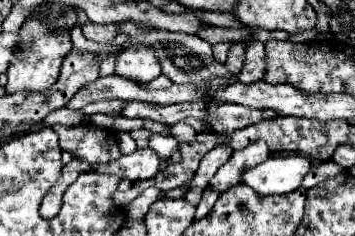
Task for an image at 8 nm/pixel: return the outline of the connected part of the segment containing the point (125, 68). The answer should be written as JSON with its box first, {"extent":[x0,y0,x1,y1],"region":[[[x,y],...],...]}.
{"extent":[115,47,161,83],"region":[[[127,47],[123,53],[117,55],[115,75],[149,83],[151,79],[161,75],[161,65],[149,47]]]}

